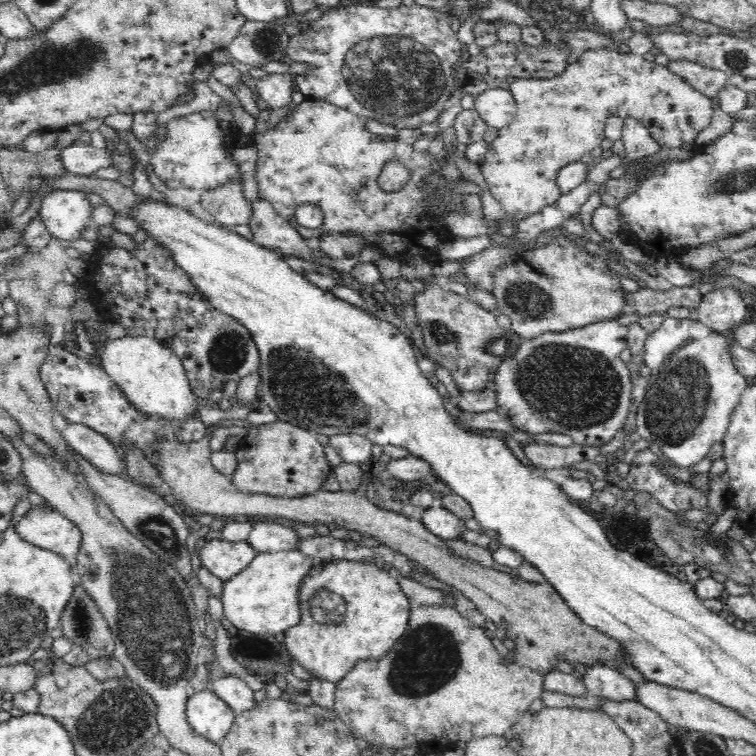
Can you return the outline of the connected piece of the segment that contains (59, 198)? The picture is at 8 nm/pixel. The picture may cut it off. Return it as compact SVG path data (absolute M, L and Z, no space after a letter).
M52 190L46 193L41 200L42 206L39 212L52 237L70 241L83 238L85 230L92 224L92 212L94 212L87 194L88 192L83 190Z

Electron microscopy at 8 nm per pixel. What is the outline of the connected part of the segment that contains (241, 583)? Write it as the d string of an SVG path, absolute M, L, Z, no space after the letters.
M300 550L259 553L245 570L223 582L221 601L226 620L254 634L284 633L300 623L299 587L316 561Z

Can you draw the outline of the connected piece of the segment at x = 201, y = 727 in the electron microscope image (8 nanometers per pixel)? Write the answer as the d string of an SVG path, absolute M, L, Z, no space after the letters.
M211 687L189 698L186 714L189 725L199 735L215 743L230 732L236 718L228 703L220 699Z

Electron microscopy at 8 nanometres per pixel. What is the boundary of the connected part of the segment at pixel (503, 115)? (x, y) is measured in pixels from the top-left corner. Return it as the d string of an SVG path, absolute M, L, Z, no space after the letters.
M496 88L482 92L475 99L474 109L488 127L500 130L514 120L517 103L508 89Z

